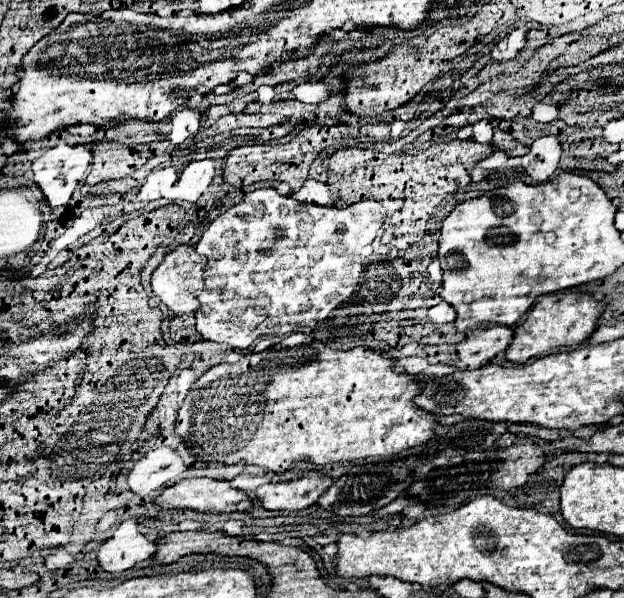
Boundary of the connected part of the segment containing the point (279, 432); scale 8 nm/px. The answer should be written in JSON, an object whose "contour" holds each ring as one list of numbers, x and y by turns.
{"contour":[[290,334,286,336,280,344,260,352,260,354,246,354,242,360,234,362,234,364,218,364,212,366,208,372,204,372,198,382,190,388,190,392,186,394,180,410,178,410,178,418,176,418,176,434,192,448,192,452,206,462,222,462,222,464,236,464,240,460,244,460,246,464,256,464,256,466,264,466,272,472,286,472,290,468,290,464,300,462,300,460,310,460,314,464,332,464,332,462,350,462,350,460,360,460,360,458,368,458,368,456,388,456,388,454,398,454,400,450,412,448,412,446,420,446,426,444,428,440,432,440,434,430,438,426,438,420,434,418,434,414,418,408,414,404,414,396,418,396,422,392,426,380,418,380,416,376,410,376,406,372,396,372,394,360,386,358,382,354,378,354,376,350,370,350,366,346,356,346,350,350,334,350,328,348,324,344,314,344,304,340,304,334]]}

